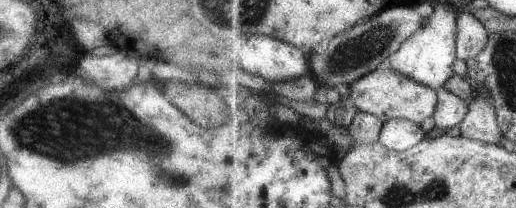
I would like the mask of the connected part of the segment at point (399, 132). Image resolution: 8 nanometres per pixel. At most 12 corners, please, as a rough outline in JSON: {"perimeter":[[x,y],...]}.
{"perimeter":[[395,118],[383,124],[380,142],[402,152],[427,132],[414,121]]}

